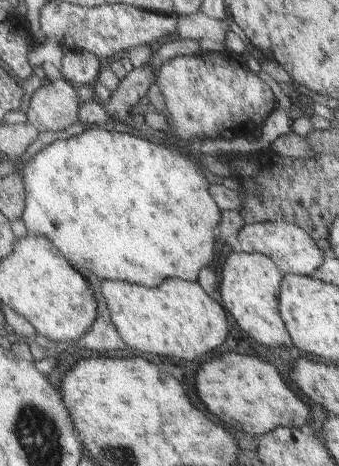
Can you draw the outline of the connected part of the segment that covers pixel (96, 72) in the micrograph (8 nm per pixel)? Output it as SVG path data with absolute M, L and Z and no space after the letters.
M66 49L61 57L60 73L75 87L87 86L99 79L102 63L87 49Z

